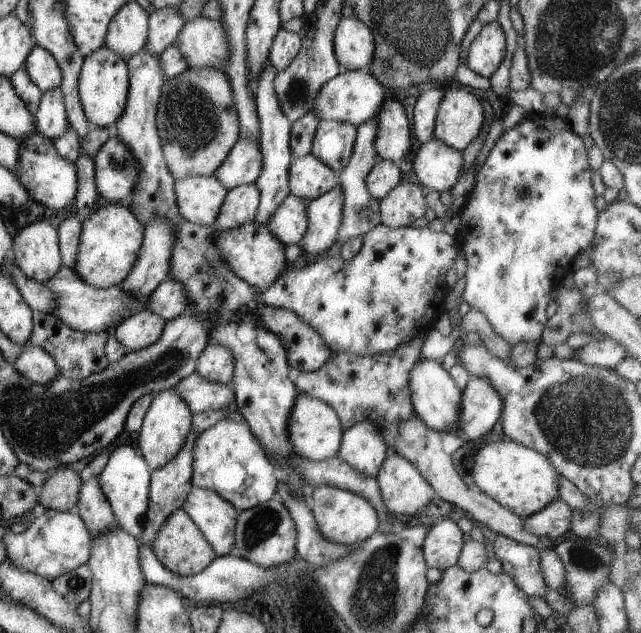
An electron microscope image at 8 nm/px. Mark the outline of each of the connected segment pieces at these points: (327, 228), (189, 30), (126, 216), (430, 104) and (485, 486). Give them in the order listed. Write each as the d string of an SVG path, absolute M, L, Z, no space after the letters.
M338 184L306 203L307 224L298 246L309 256L326 251L336 242L341 207L342 194Z
M199 16L185 22L172 44L189 67L222 70L228 55L225 35L220 20Z
M117 203L95 208L81 223L72 269L89 286L106 289L118 285L134 265L143 231L144 227L129 208L120 207Z
M438 85L421 92L413 106L413 134L422 145L433 136L433 124L437 105L441 102L447 86Z
M496 441L486 444L475 454L473 458L473 482L479 491L491 497L497 504L506 508L518 517L526 517L538 510L541 510L548 502L554 501L557 497L557 479L561 477L555 472L551 462L538 452L520 445L515 441Z

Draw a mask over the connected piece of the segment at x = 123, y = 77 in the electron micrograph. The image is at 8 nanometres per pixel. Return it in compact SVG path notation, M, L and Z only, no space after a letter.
M99 47L84 56L78 72L77 92L85 118L91 126L112 128L126 104L128 72L125 60L107 47Z

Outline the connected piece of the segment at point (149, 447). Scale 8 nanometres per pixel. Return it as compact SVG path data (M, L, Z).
M174 388L163 389L154 394L153 400L142 418L136 440L136 448L145 459L150 472L169 462L179 452L185 442L186 434L190 431L191 417L192 412L174 391Z

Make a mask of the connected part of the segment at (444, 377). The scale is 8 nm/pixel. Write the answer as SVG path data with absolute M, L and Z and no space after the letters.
M417 359L409 371L408 387L411 391L414 412L424 425L441 435L452 434L456 429L462 392L455 386L449 373L443 370L440 362L433 359Z

